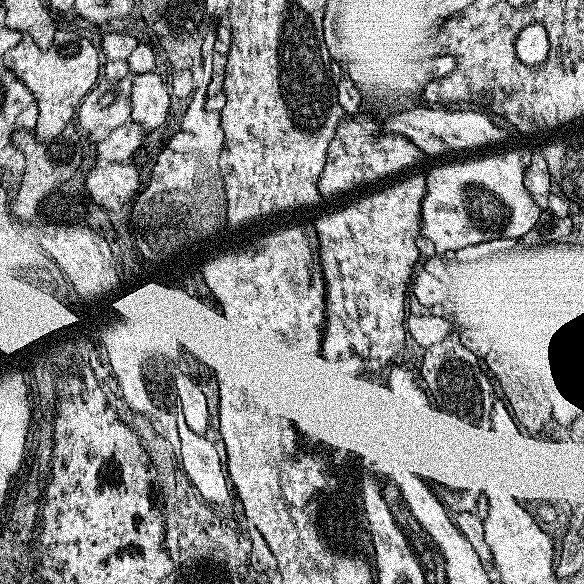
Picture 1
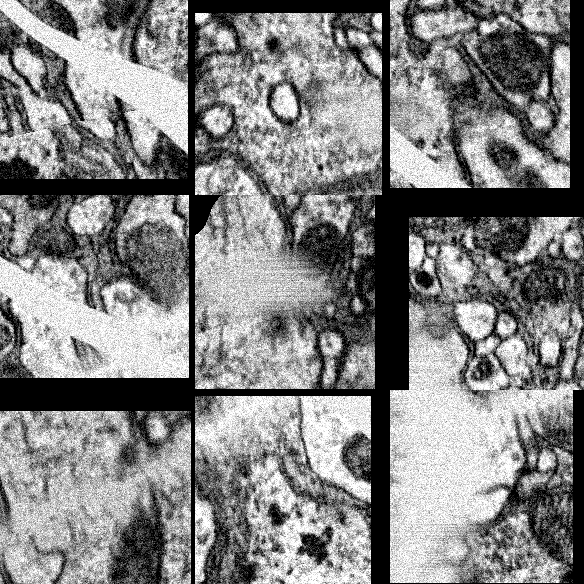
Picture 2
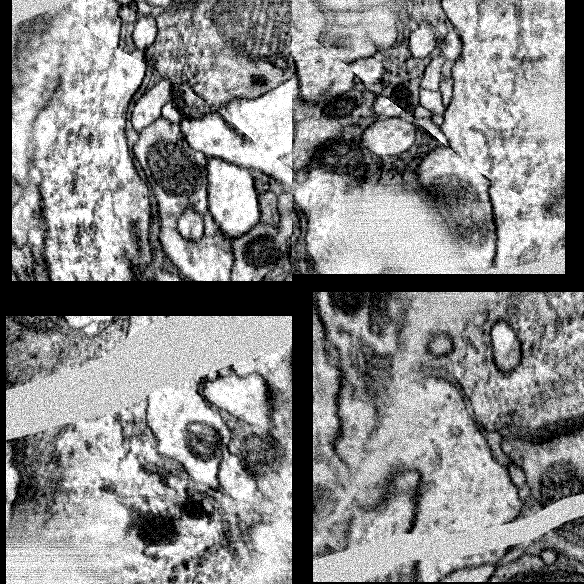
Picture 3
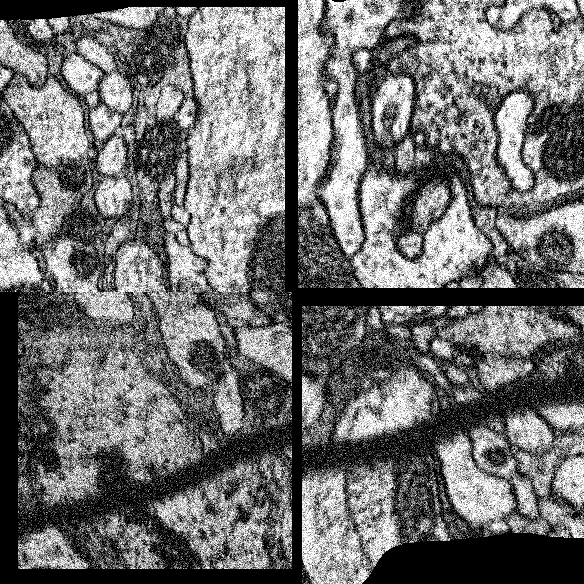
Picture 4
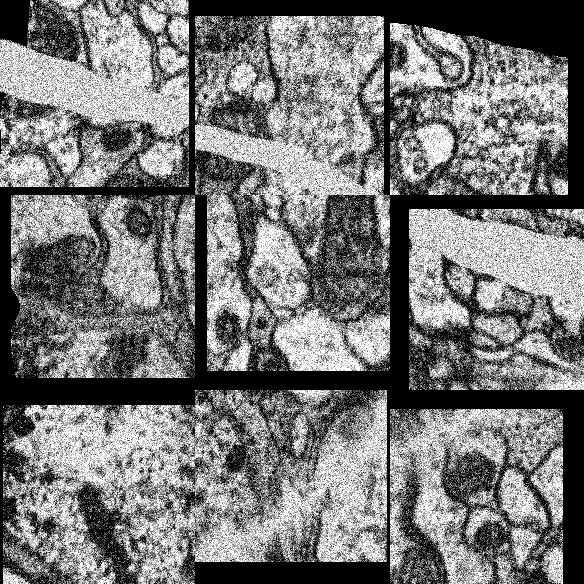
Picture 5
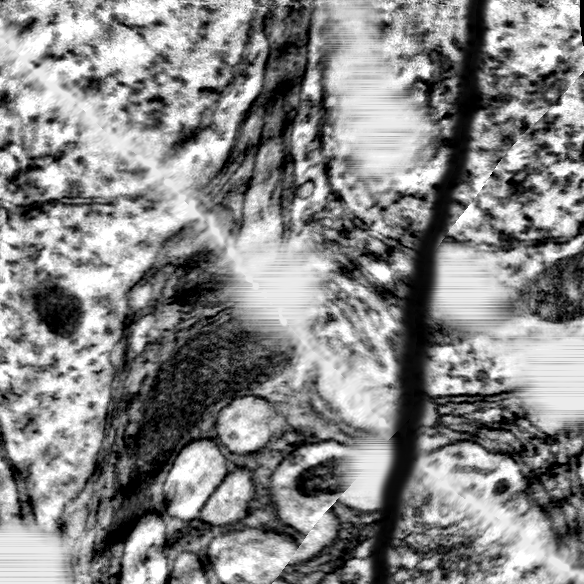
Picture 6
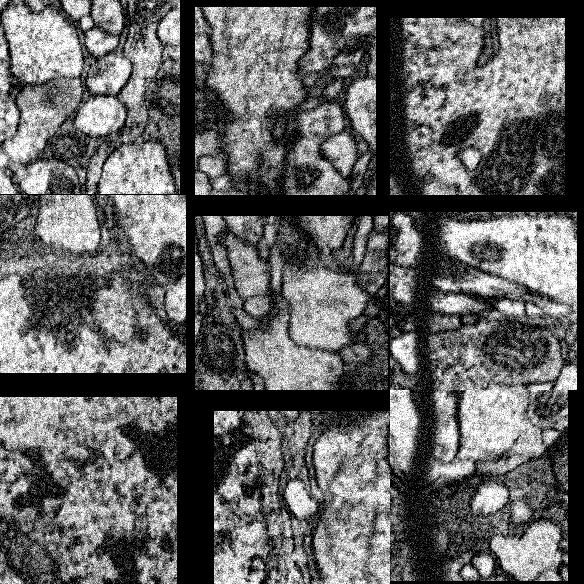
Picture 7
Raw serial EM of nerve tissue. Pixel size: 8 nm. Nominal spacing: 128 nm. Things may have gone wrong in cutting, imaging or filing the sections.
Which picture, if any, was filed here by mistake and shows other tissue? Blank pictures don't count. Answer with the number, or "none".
6

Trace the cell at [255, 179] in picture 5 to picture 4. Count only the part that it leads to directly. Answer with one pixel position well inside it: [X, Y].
[182, 169]

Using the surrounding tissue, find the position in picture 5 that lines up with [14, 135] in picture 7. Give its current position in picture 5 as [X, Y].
[75, 173]

